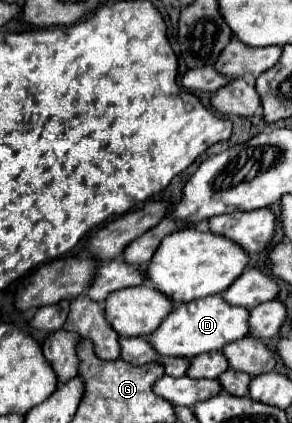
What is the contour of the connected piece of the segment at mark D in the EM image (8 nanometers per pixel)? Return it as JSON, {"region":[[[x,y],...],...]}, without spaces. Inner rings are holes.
{"region":[[[206,296],[200,300],[192,300],[188,304],[180,304],[174,308],[160,328],[148,336],[150,344],[162,354],[162,356],[184,356],[184,358],[194,358],[204,352],[212,350],[222,350],[226,344],[236,342],[244,338],[250,332],[248,326],[248,316],[250,312],[242,306],[230,306],[222,296]]]}

